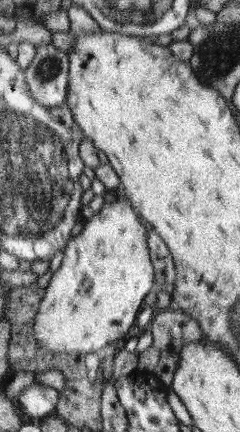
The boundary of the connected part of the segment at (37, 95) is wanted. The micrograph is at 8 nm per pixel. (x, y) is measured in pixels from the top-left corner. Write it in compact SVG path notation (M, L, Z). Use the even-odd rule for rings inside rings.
M37 45L36 56L24 70L33 97L46 107L59 107L68 100L69 55L54 45Z

